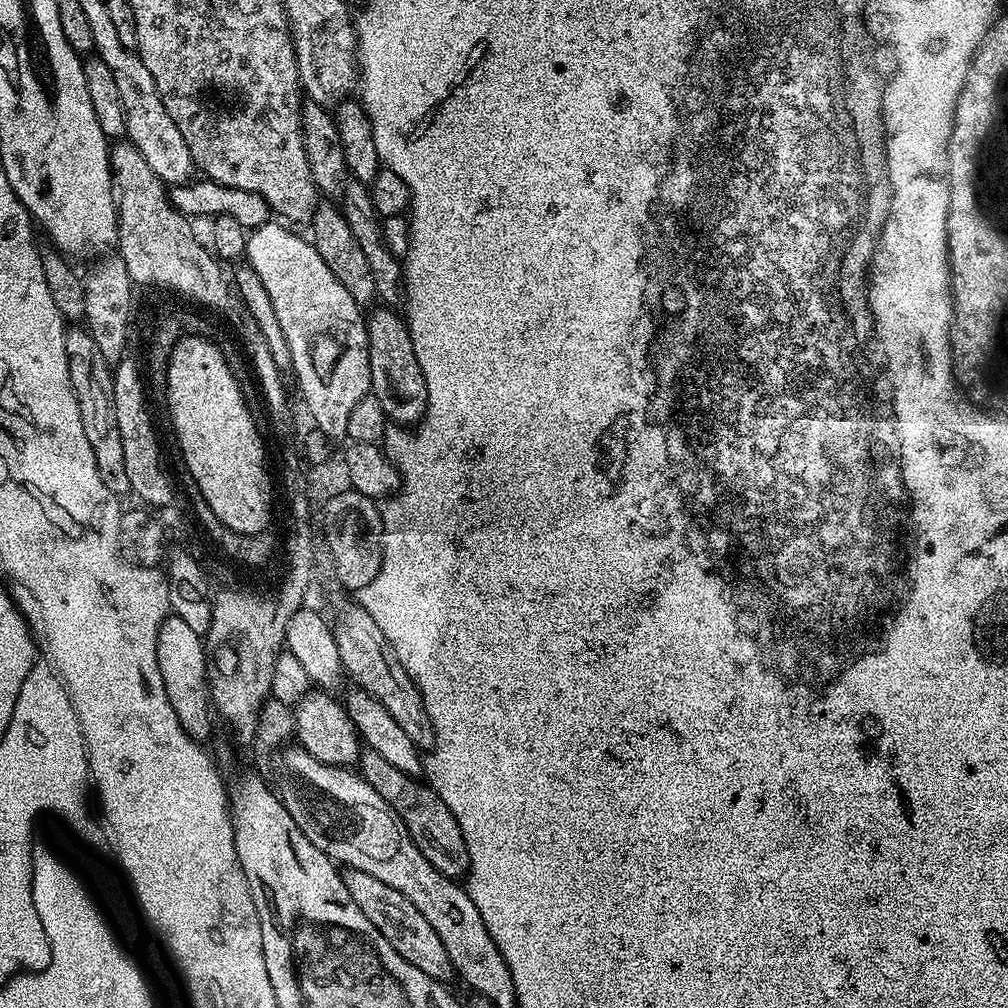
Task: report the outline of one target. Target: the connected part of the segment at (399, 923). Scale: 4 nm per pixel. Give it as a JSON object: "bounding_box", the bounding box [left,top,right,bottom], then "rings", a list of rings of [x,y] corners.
{"bounding_box":[342,867,454,982],"rings":[[[345,867],[342,877],[350,898],[354,898],[354,906],[358,906],[358,910],[362,910],[366,918],[370,918],[382,938],[386,938],[386,942],[390,942],[390,946],[394,946],[394,950],[398,950],[398,954],[402,954],[402,958],[410,962],[410,966],[418,966],[422,974],[441,982],[447,981],[448,975],[453,975],[454,969],[446,954],[446,946],[442,946],[442,938],[434,934],[434,926],[430,926],[430,922],[426,922],[426,918],[422,918],[422,914],[414,910],[411,902],[398,894],[398,890],[394,890],[394,886],[386,886],[386,882],[378,882],[378,878],[357,868]]]}

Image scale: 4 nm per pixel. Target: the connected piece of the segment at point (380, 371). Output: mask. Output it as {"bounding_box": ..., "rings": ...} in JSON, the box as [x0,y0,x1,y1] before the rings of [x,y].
{"bounding_box":[366,306,428,425],"rings":[[[376,306],[367,313],[366,323],[371,393],[374,398],[378,398],[382,410],[393,425],[415,425],[424,414],[428,391],[422,378],[422,366],[418,366],[418,358],[414,358],[414,342],[408,333],[405,317],[391,307]]]}

